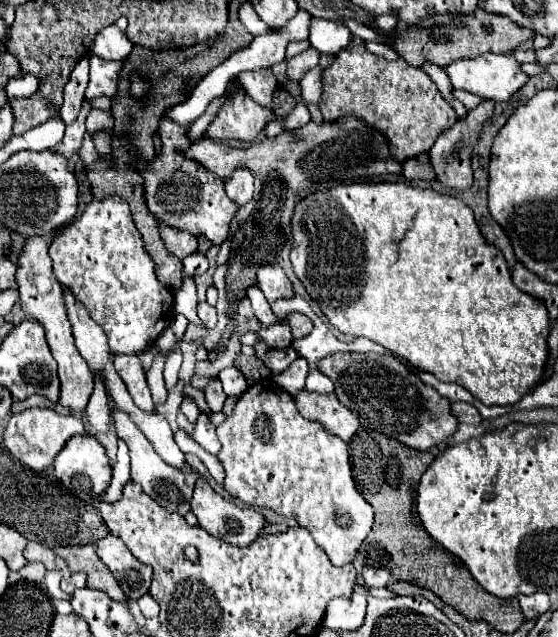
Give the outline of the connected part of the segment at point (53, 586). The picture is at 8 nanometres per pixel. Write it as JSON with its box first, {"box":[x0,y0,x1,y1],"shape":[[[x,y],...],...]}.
{"box":[43,570,71,600],"shape":[[[58,570],[47,571],[43,585],[44,590],[50,598],[70,600],[71,596],[63,592],[60,588],[63,572]]]}

